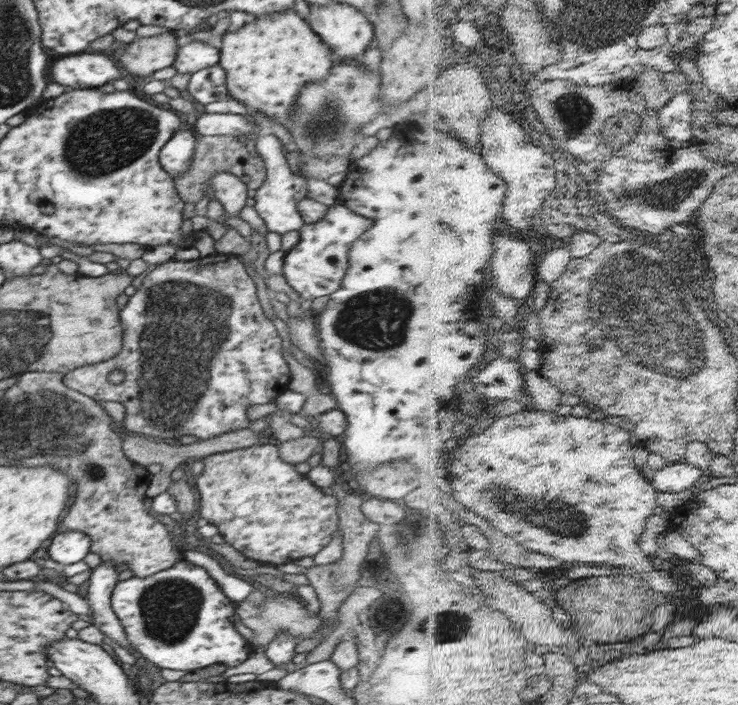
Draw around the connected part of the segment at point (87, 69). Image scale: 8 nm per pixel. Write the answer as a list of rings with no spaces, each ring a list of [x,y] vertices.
[[[90,51],[78,53],[78,56],[66,56],[50,64],[49,77],[62,86],[80,89],[98,88],[122,78],[112,56],[108,58],[102,52],[94,54]]]

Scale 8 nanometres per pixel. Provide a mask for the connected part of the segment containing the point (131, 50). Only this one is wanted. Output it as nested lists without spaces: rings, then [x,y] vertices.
[[[175,32],[160,33],[148,38],[140,37],[124,45],[118,54],[122,66],[130,74],[150,76],[156,70],[172,66],[177,55],[178,35]]]

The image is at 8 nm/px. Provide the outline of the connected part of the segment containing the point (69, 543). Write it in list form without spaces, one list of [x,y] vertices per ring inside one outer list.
[[[58,530],[56,534],[47,550],[50,550],[50,558],[54,562],[59,562],[60,567],[80,562],[90,553],[91,538],[86,533]]]

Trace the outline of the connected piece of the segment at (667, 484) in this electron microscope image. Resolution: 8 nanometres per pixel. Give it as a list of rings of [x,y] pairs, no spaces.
[[[675,462],[657,471],[653,483],[662,492],[684,492],[698,485],[705,474],[707,472],[698,465]]]

